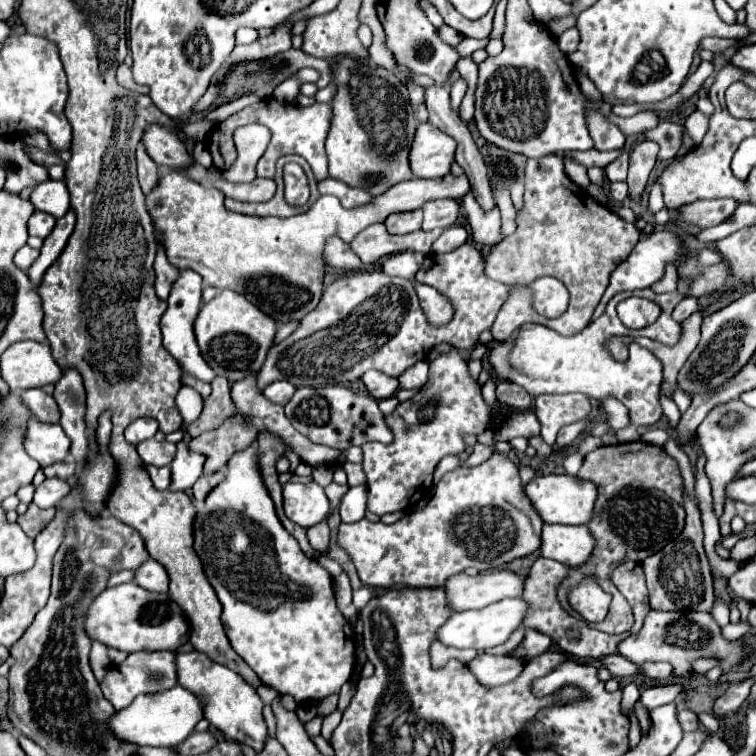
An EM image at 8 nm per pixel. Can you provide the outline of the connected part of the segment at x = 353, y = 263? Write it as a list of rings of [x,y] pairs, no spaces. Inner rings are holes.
[[[331,237],[325,247],[325,261],[337,269],[359,269],[361,259],[351,251],[351,247],[339,237]]]

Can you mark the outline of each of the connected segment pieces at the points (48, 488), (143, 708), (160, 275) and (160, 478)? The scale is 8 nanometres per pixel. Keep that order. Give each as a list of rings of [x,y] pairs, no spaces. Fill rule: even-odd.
[[[45,479],[37,491],[35,491],[35,497],[33,497],[33,503],[41,509],[49,509],[49,507],[55,507],[67,493],[71,491],[71,487],[63,481],[63,479]]]
[[[175,685],[169,691],[139,695],[127,709],[117,711],[109,719],[109,727],[119,739],[129,743],[149,747],[179,747],[179,743],[183,743],[183,739],[187,739],[195,731],[195,725],[201,719],[203,719],[203,701],[185,687]]]
[[[159,243],[159,247],[157,247],[157,257],[155,257],[155,275],[157,275],[157,281],[155,281],[157,297],[165,301],[165,299],[169,297],[171,285],[173,285],[175,279],[179,277],[179,269],[173,267],[173,265],[167,261],[167,255],[165,255],[161,243]]]
[[[145,465],[147,473],[151,475],[151,481],[157,489],[167,489],[169,483],[171,483],[171,471],[169,467],[151,467],[151,465]]]

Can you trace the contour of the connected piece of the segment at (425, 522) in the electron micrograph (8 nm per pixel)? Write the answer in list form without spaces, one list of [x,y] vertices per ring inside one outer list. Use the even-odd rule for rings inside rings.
[[[495,451],[491,459],[479,467],[457,467],[455,471],[445,473],[435,485],[433,497],[423,511],[407,513],[393,525],[385,525],[381,521],[371,523],[367,519],[361,519],[353,525],[341,525],[337,539],[339,545],[351,555],[357,575],[367,587],[391,589],[395,583],[405,583],[409,587],[443,587],[451,575],[457,575],[467,567],[487,571],[533,553],[541,545],[543,525],[543,519],[539,519],[525,495],[519,467],[503,453]]]

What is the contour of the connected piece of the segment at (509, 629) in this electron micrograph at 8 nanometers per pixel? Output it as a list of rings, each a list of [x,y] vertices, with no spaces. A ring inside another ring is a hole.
[[[515,597],[515,599],[503,599],[499,603],[491,603],[483,609],[477,609],[477,611],[461,611],[461,613],[455,613],[441,629],[439,629],[439,641],[445,643],[445,645],[451,645],[451,647],[459,647],[459,649],[467,649],[467,647],[473,647],[477,651],[485,651],[489,647],[495,647],[495,645],[501,645],[509,639],[509,635],[521,627],[523,619],[525,619],[525,613],[527,613],[529,605],[527,601],[523,601],[521,597]]]

